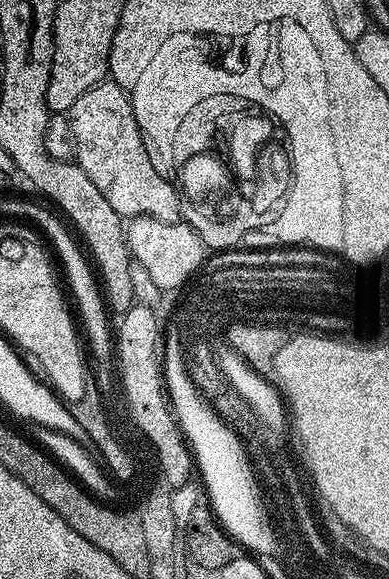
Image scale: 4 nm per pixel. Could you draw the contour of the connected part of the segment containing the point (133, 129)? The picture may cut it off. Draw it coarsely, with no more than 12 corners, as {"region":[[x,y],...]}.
{"region":[[112,79],[67,114],[75,163],[122,219],[181,221]]}

